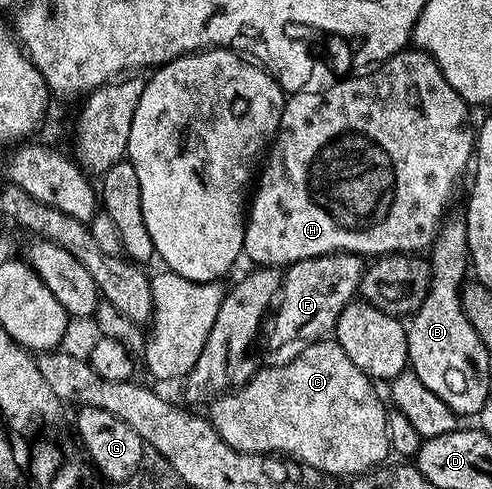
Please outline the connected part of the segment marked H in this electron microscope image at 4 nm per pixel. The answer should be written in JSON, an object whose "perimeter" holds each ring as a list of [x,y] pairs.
{"perimeter":[[[403,50],[394,56],[389,56],[365,74],[354,74],[349,78],[339,79],[334,82],[338,84],[324,89],[323,92],[314,92],[315,90],[295,92],[283,103],[278,135],[274,137],[268,149],[256,191],[253,193],[254,201],[251,204],[249,201],[248,215],[245,217],[242,230],[242,251],[245,259],[251,260],[251,265],[282,270],[301,260],[333,252],[350,252],[354,256],[363,258],[389,256],[391,252],[422,254],[434,243],[436,234],[448,215],[446,207],[449,206],[462,175],[465,172],[467,175],[471,167],[472,157],[476,152],[476,136],[472,128],[470,132],[470,124],[466,121],[466,111],[468,111],[466,101],[460,98],[460,94],[456,94],[456,90],[452,90],[452,86],[448,86],[448,78],[444,78],[437,62],[430,57],[429,52],[410,51]]]}

